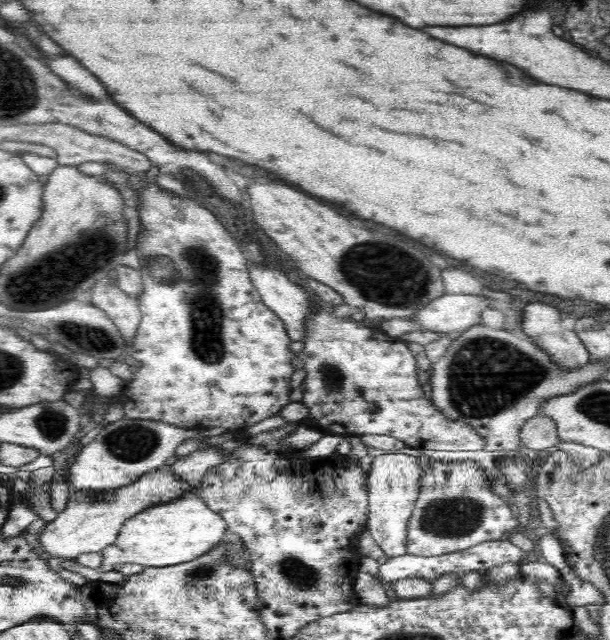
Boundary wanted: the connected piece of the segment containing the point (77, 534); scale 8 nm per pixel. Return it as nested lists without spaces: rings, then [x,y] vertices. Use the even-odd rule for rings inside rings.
[[[167,468],[145,473],[139,477],[139,480],[109,492],[70,489],[69,501],[65,509],[58,512],[58,516],[40,530],[41,547],[48,555],[63,557],[67,560],[75,559],[82,553],[99,553],[111,543],[115,543],[123,524],[135,514],[149,509],[151,505],[161,505],[161,503],[173,501],[173,499],[189,493],[191,489],[197,490],[198,493],[199,483],[191,484],[187,480],[180,479]]]

